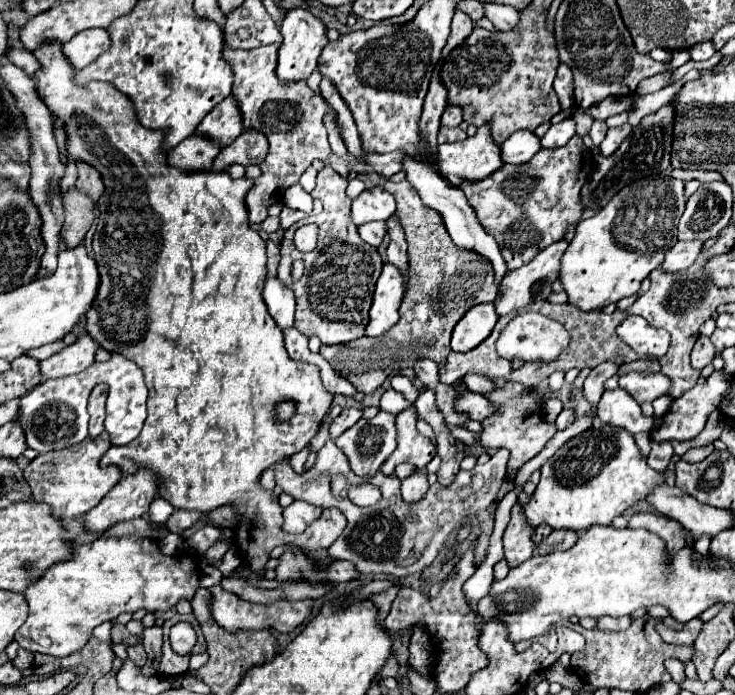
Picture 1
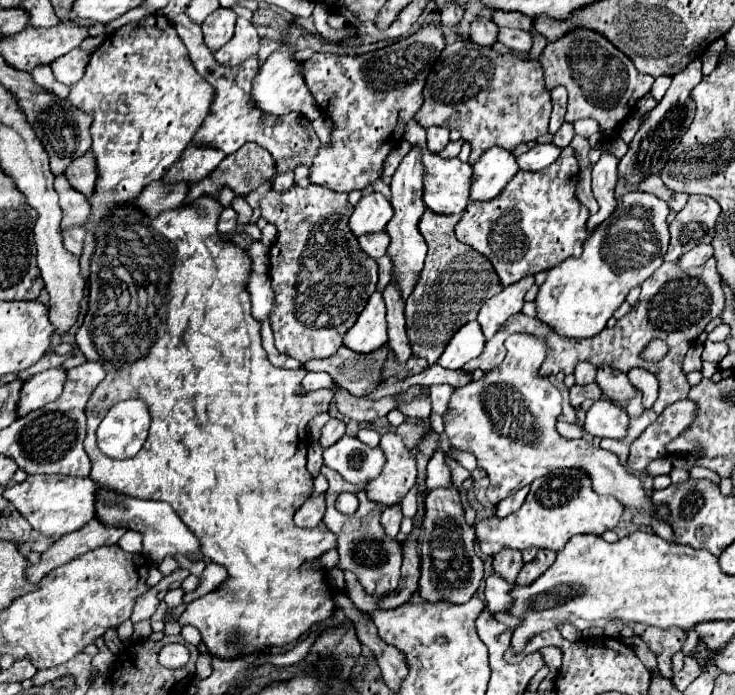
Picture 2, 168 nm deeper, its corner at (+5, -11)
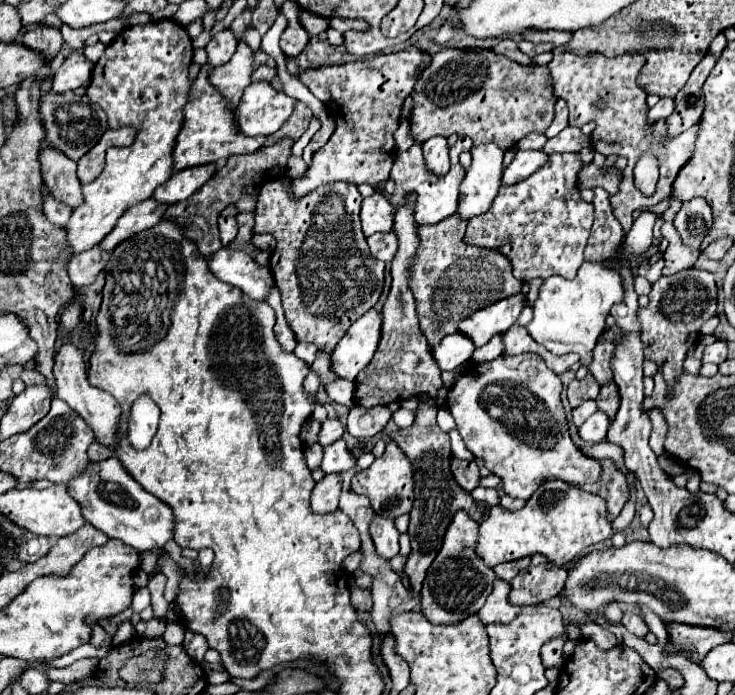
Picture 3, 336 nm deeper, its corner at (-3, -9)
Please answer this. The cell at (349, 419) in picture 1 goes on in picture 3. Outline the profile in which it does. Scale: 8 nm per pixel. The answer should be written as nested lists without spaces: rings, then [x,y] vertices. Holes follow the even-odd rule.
[[[334,418],[334,420],[324,420],[322,422],[322,428],[320,428],[320,434],[318,434],[318,442],[322,446],[328,446],[332,442],[336,442],[344,432],[344,426]]]

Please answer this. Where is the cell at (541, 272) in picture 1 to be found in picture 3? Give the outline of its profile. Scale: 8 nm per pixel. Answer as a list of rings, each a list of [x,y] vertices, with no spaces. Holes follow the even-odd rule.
[[[514,294],[502,302],[486,306],[458,324],[458,332],[468,336],[476,348],[484,346],[494,334],[506,332],[522,312],[522,294]]]

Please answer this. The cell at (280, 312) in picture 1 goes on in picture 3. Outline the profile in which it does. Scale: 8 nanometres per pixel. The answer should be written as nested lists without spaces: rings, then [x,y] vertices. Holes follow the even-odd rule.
[[[220,248],[208,258],[208,270],[220,280],[226,282],[254,300],[266,300],[274,278],[268,268],[256,266],[250,254],[232,248]]]

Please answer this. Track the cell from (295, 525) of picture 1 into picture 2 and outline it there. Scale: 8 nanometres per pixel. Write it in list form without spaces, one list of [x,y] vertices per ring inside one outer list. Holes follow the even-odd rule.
[[[324,494],[318,498],[308,498],[302,508],[294,514],[294,524],[300,528],[314,528],[322,522],[326,504],[324,504]]]

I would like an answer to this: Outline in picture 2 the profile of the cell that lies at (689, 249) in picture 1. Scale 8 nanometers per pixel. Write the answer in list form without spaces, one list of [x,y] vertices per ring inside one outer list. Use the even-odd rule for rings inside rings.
[[[700,244],[700,246],[694,246],[694,250],[686,252],[682,258],[676,260],[678,268],[694,268],[694,266],[702,266],[710,256],[712,256],[712,246],[708,244]]]

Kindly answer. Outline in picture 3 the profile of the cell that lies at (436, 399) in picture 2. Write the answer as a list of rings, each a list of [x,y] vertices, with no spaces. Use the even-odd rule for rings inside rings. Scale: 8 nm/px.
[[[406,202],[406,206],[402,206],[394,216],[394,232],[400,240],[400,248],[392,262],[392,288],[382,306],[382,338],[378,350],[374,352],[374,358],[370,360],[366,370],[362,370],[356,378],[356,392],[354,392],[356,404],[366,410],[374,406],[388,406],[392,402],[400,402],[418,394],[436,396],[436,392],[442,388],[440,368],[436,366],[430,354],[426,338],[418,330],[414,296],[408,288],[410,258],[416,254],[418,248],[416,228],[418,226],[414,222],[414,206]]]

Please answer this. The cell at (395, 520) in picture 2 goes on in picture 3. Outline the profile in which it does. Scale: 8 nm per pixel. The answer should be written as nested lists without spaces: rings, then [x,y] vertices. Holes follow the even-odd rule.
[[[374,516],[370,522],[370,536],[376,548],[376,554],[390,560],[398,554],[398,530],[394,526],[394,520]]]

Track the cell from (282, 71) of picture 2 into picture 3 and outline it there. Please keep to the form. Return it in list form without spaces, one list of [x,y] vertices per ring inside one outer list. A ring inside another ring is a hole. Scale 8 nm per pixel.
[[[252,82],[236,108],[236,124],[244,136],[270,136],[292,114],[296,100],[276,92],[268,82]]]

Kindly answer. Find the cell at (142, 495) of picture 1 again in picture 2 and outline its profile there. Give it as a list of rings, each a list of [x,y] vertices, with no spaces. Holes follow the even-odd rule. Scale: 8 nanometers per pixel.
[[[92,518],[84,528],[58,538],[42,554],[40,564],[30,566],[26,570],[26,576],[30,582],[36,582],[36,580],[44,578],[50,570],[66,564],[68,560],[74,560],[76,556],[80,556],[88,550],[106,546],[106,544],[118,544],[118,540],[122,538],[124,532],[126,532],[126,528],[106,528],[106,524],[102,524],[98,518]]]

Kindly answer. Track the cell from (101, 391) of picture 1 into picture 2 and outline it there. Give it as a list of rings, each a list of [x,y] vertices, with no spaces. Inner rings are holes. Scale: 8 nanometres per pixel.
[[[200,196],[194,200],[194,204],[178,206],[174,210],[160,212],[158,218],[148,218],[146,212],[136,208],[134,204],[124,204],[118,208],[112,208],[108,216],[104,216],[96,226],[96,250],[90,260],[90,296],[88,296],[88,312],[84,316],[84,324],[76,332],[76,344],[82,350],[82,354],[94,362],[102,362],[106,370],[106,380],[98,384],[98,388],[92,392],[92,398],[86,404],[85,414],[88,418],[88,436],[84,440],[84,450],[88,458],[92,460],[90,478],[100,488],[110,488],[112,492],[132,496],[132,498],[144,498],[144,500],[162,500],[168,502],[174,512],[182,518],[182,522],[198,536],[202,554],[228,570],[228,580],[214,592],[196,598],[188,604],[184,614],[180,616],[180,624],[192,624],[200,630],[202,642],[208,646],[208,650],[214,656],[220,658],[234,658],[242,656],[244,652],[250,654],[254,648],[266,648],[266,646],[282,646],[298,640],[312,624],[326,620],[334,612],[332,592],[334,586],[330,586],[330,580],[326,572],[298,572],[304,560],[318,558],[320,554],[336,548],[336,536],[320,522],[315,528],[296,528],[292,522],[294,512],[298,506],[312,494],[312,476],[306,470],[306,434],[308,434],[308,422],[322,412],[328,412],[333,393],[329,389],[314,390],[308,394],[300,394],[302,378],[306,376],[306,370],[280,370],[274,368],[266,356],[266,350],[262,348],[260,340],[260,322],[252,318],[250,314],[250,292],[246,292],[246,276],[252,272],[252,260],[250,254],[234,244],[232,240],[222,240],[222,234],[218,232],[218,214],[222,214],[224,206],[214,196]],[[126,398],[138,398],[148,404],[148,410],[152,414],[152,426],[150,434],[142,446],[142,450],[130,458],[130,460],[114,460],[108,458],[98,450],[96,431],[104,418],[104,410],[112,408],[114,402],[126,400]]]

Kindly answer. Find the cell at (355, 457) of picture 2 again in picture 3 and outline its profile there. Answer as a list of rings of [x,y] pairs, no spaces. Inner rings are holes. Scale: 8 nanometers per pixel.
[[[338,440],[330,446],[324,448],[324,456],[322,456],[322,464],[320,468],[326,472],[326,474],[332,474],[332,472],[346,472],[350,468],[356,466],[356,460],[354,456],[346,450],[346,444],[344,440]]]

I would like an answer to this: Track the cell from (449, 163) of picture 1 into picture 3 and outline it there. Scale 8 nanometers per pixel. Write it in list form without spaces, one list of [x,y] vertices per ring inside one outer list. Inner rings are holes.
[[[412,144],[406,152],[398,152],[396,154],[396,162],[392,166],[390,178],[396,184],[394,194],[390,196],[390,204],[398,210],[398,208],[404,206],[406,196],[416,194],[416,200],[414,200],[414,220],[416,220],[418,226],[422,226],[422,224],[442,222],[444,218],[448,218],[448,216],[452,216],[456,212],[456,206],[458,206],[458,188],[460,188],[460,184],[464,180],[464,168],[460,164],[454,164],[454,166],[450,166],[446,176],[436,178],[424,166],[422,146],[420,144]]]

